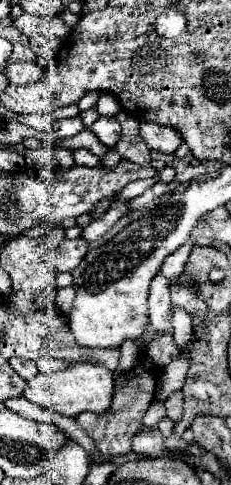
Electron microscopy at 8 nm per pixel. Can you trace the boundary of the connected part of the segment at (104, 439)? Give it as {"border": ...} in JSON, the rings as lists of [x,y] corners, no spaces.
{"border":[[[143,356],[139,366],[125,374],[127,386],[125,388],[115,388],[113,406],[109,408],[109,414],[85,412],[85,414],[79,414],[75,418],[79,422],[79,426],[89,434],[89,438],[93,438],[93,442],[95,442],[95,446],[99,450],[99,456],[93,458],[95,464],[109,462],[109,458],[113,454],[125,454],[125,452],[131,450],[131,438],[141,430],[141,418],[145,416],[147,408],[155,400],[155,386],[157,386],[155,380],[157,380],[159,374],[161,374],[161,370],[151,362],[151,358]]]}

